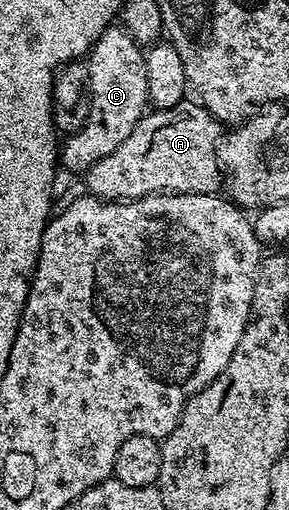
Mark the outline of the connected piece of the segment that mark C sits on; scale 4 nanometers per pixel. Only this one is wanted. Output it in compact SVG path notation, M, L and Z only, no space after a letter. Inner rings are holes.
M113 24L104 30L102 36L92 46L86 58L86 89L90 95L90 109L84 127L77 134L69 134L63 139L58 150L58 158L68 170L87 172L95 162L110 156L138 124L149 109L148 89L146 88L145 51L139 42L132 39L123 25Z

